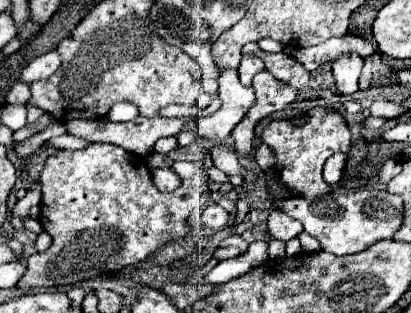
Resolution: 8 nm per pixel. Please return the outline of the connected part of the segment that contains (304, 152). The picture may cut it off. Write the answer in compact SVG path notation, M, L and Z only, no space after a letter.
M314 108L308 112L308 120L304 126L294 126L290 120L274 120L262 130L262 142L266 142L276 156L276 172L280 174L282 182L298 196L312 200L316 196L324 196L332 190L328 182L322 178L324 162L336 154L348 154L352 150L352 136L350 130L338 110L330 108Z

